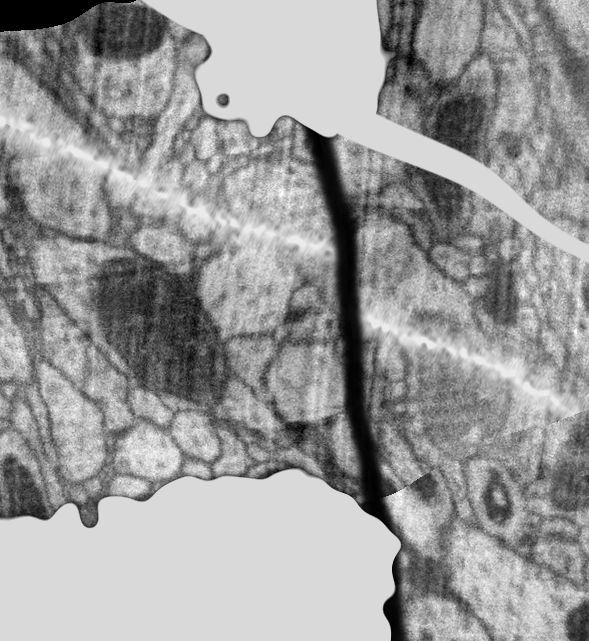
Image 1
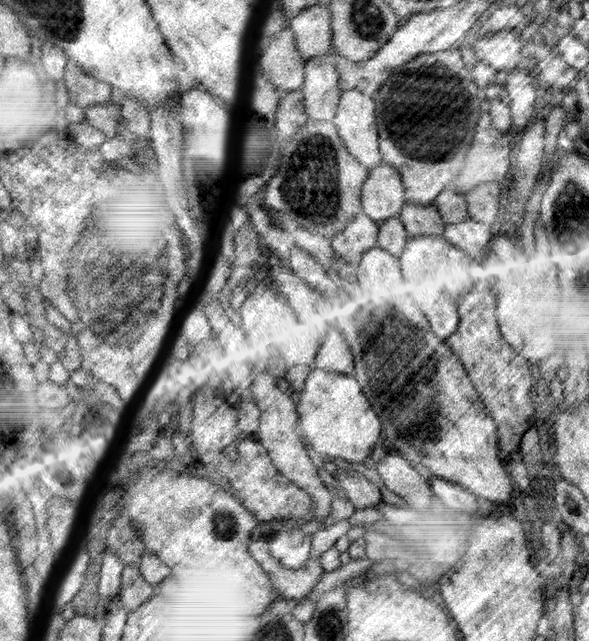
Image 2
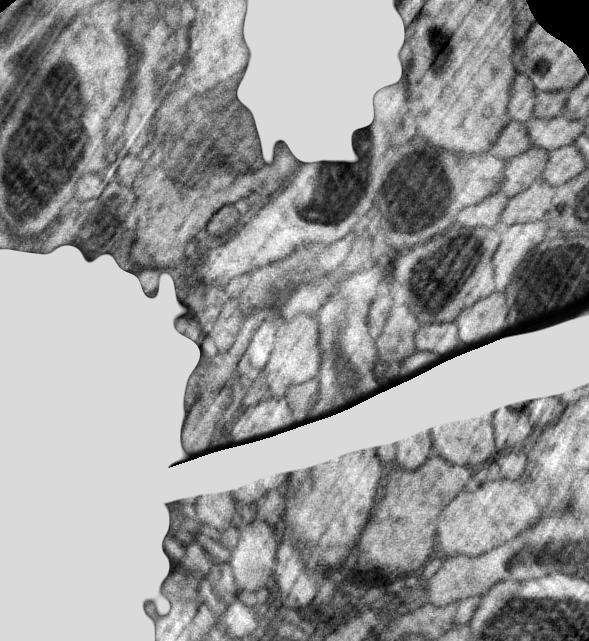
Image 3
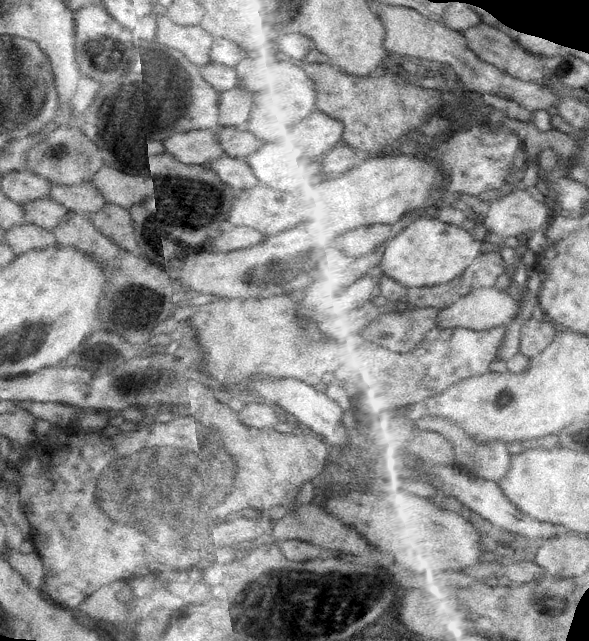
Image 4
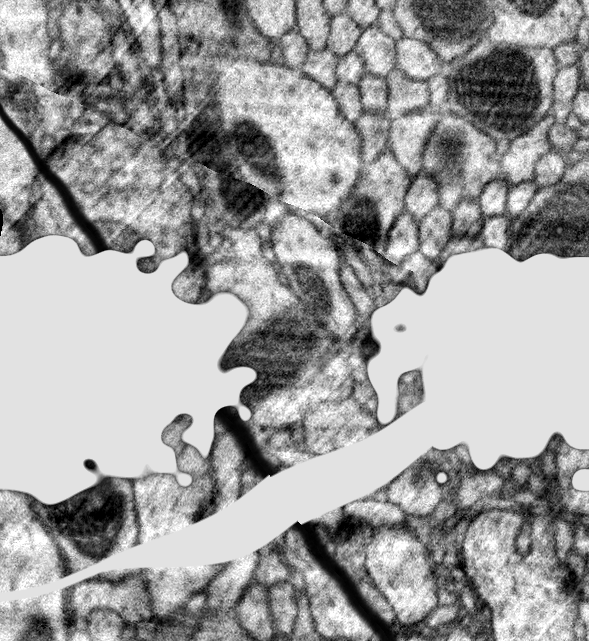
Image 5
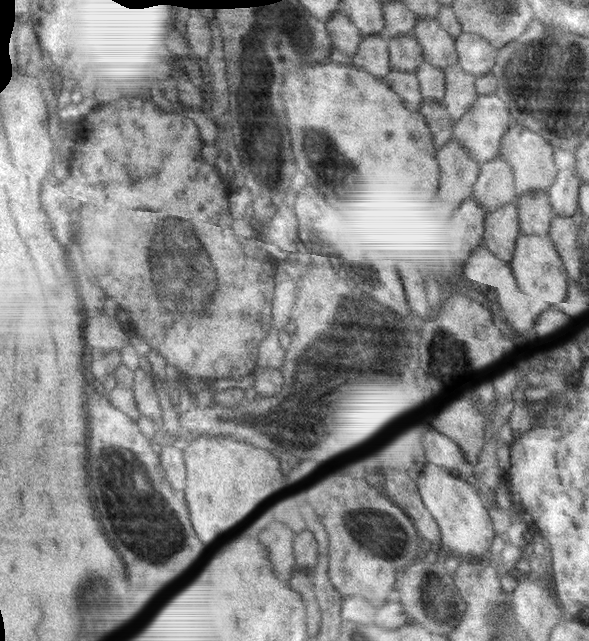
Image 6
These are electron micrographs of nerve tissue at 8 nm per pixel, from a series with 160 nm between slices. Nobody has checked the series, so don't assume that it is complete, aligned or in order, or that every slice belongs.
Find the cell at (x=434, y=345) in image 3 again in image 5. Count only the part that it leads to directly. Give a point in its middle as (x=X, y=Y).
(x=404, y=239)

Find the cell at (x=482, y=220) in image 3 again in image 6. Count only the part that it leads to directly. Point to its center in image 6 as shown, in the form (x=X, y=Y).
(x=441, y=121)

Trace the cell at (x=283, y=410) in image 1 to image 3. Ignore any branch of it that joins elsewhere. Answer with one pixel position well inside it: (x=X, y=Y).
(x=295, y=359)

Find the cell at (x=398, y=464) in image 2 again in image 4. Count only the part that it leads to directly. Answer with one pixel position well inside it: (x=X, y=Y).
(x=520, y=213)

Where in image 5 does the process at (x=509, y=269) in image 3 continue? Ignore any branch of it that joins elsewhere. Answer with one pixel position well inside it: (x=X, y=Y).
(x=410, y=134)

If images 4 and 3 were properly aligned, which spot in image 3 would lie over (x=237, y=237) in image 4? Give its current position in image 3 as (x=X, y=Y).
(x=390, y=307)

